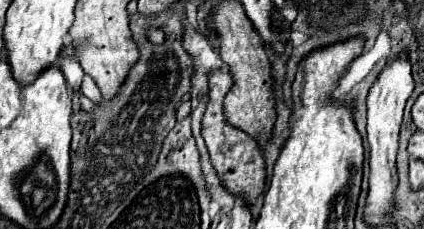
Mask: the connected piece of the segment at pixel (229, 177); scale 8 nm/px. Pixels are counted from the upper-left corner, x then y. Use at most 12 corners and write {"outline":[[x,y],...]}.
{"outline":[[225,69],[209,73],[201,135],[221,185],[251,207],[265,189],[257,141],[225,123]]}

